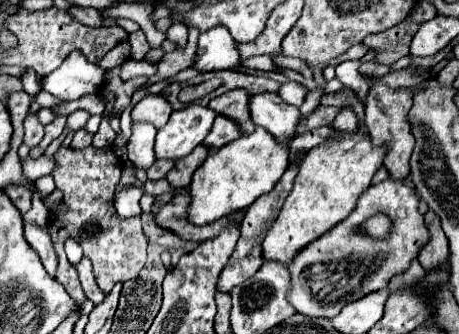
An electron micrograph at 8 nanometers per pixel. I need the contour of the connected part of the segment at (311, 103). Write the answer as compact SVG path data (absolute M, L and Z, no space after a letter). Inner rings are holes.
M315 91L315 93L307 93L307 99L305 99L305 103L299 107L299 111L303 113L303 115L311 115L315 109L317 109L317 105L319 105L319 99L321 99L321 91Z

